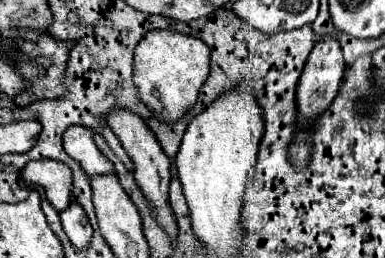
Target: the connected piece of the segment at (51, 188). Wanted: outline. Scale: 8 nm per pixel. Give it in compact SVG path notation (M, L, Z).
M31 160L21 170L21 180L25 186L43 186L55 210L61 212L69 206L71 170L59 160Z

